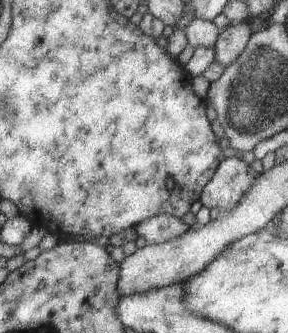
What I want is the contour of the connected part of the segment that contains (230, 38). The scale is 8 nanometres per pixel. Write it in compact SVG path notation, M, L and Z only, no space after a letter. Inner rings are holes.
M247 23L227 26L215 43L216 61L225 68L229 67L243 53L251 35Z

